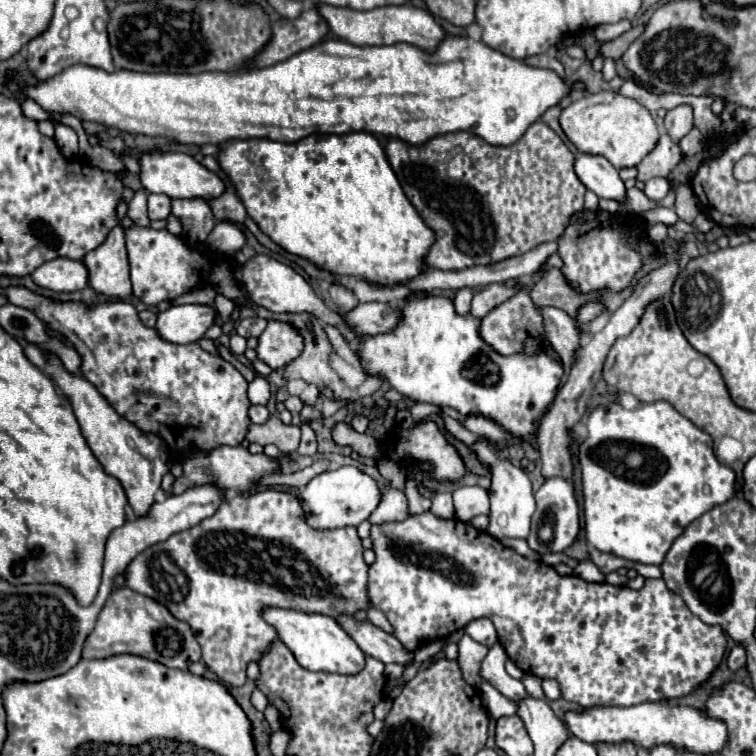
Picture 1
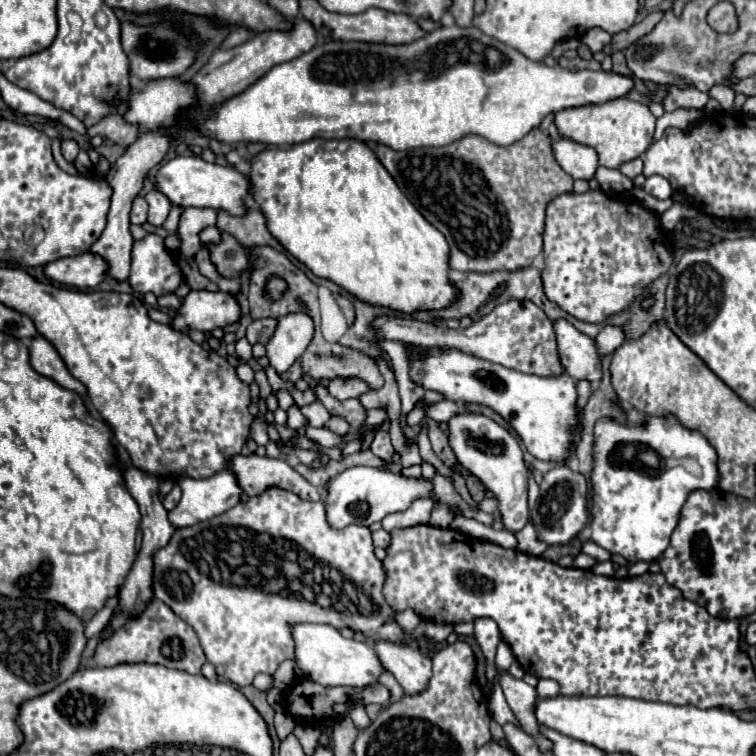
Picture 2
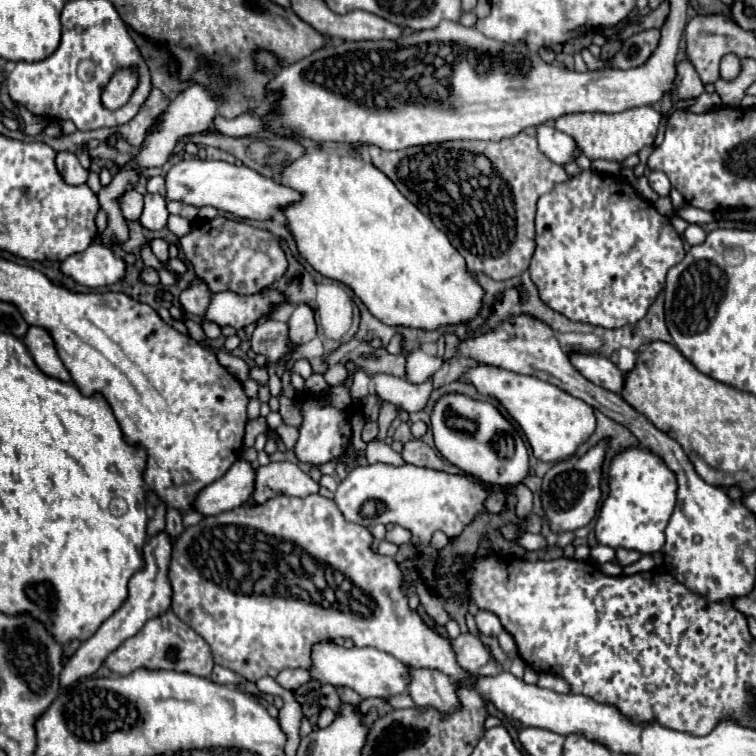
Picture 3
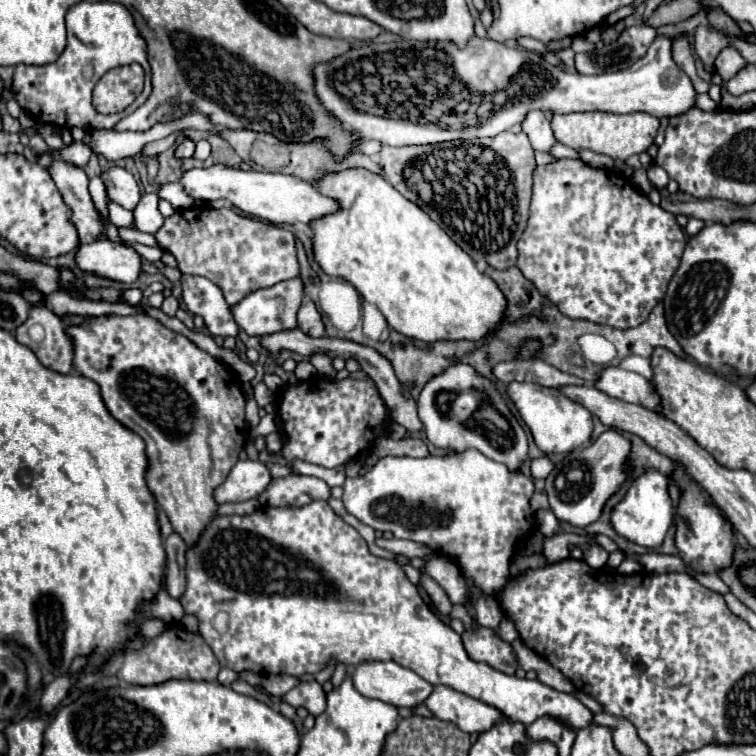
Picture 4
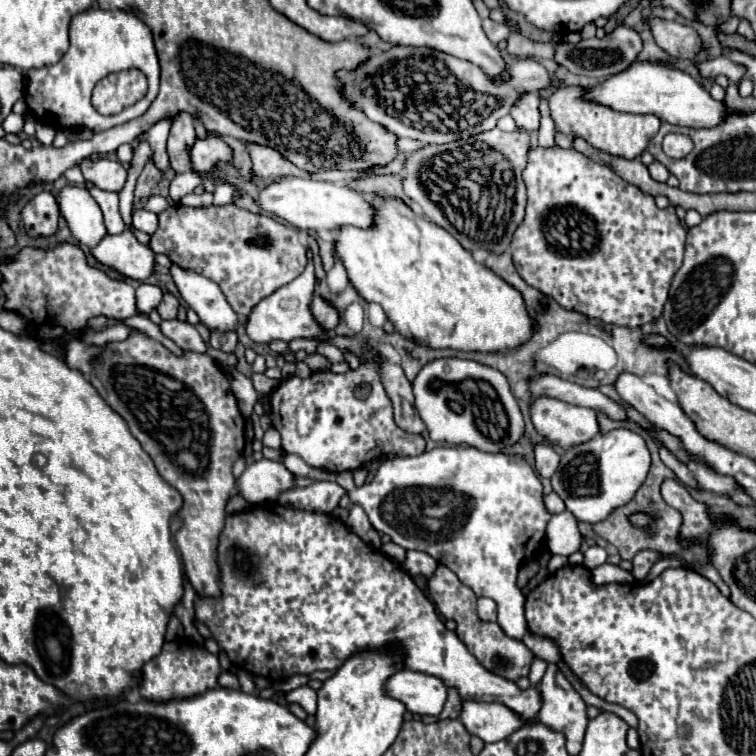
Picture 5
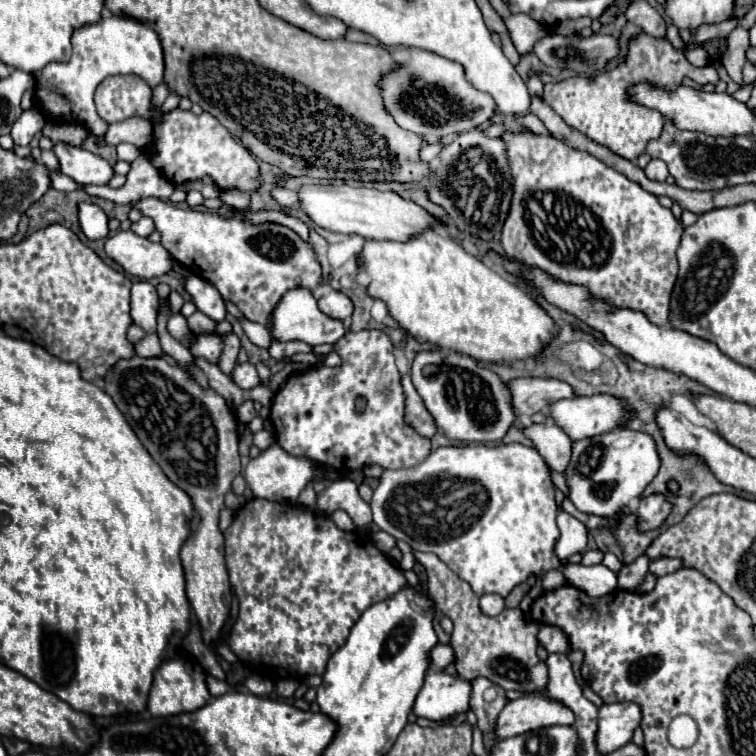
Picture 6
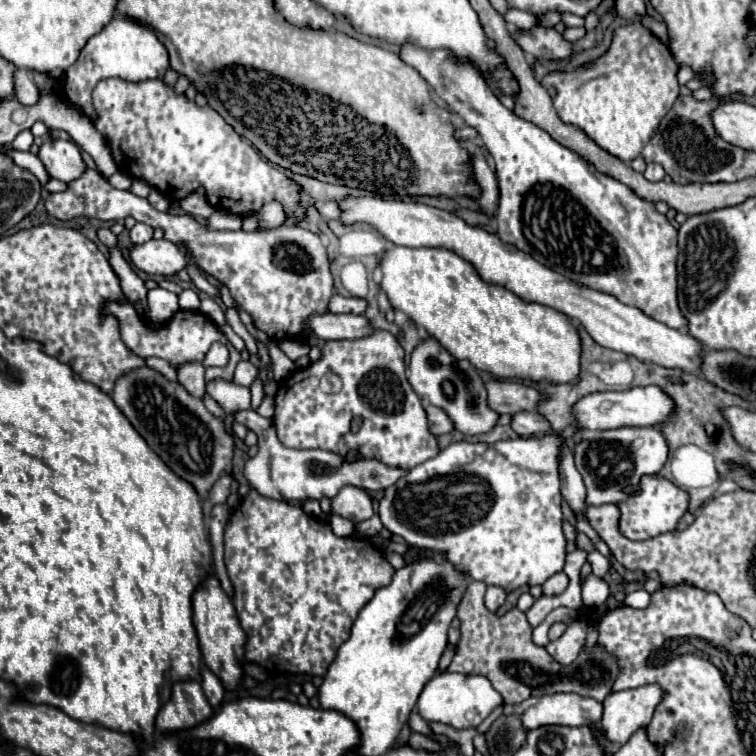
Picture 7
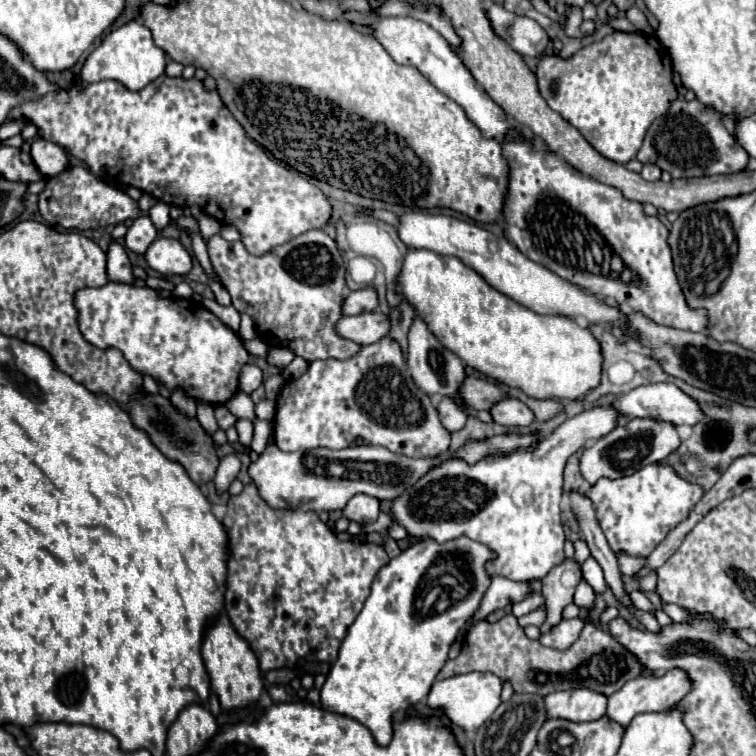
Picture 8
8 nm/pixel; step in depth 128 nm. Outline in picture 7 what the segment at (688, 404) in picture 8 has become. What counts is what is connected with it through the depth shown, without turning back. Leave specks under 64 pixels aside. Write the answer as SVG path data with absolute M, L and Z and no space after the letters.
M644 386L644 388L630 388L624 392L594 392L580 398L574 408L574 424L580 430L612 430L622 426L654 426L666 420L674 410L674 402L658 388L658 386Z

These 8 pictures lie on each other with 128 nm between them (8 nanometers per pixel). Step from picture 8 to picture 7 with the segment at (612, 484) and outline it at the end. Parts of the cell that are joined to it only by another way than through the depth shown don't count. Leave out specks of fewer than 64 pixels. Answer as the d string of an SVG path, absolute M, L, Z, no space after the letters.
M644 476L642 482L636 486L636 490L640 490L640 494L634 494L626 502L618 504L622 512L620 530L630 540L648 540L658 534L674 530L678 520L688 510L688 494L662 476Z

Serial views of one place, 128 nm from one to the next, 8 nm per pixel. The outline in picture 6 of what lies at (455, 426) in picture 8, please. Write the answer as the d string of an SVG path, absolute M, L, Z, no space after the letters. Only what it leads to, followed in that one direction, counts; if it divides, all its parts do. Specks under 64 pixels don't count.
M402 374L400 384L402 384L402 388L404 388L404 398L406 398L406 400L404 400L404 404L406 404L404 422L406 422L408 426L412 426L420 436L432 438L432 436L438 432L438 428L436 428L432 416L428 414L428 410L424 408L424 402L420 400L418 392L414 390L410 376L408 376L408 374Z

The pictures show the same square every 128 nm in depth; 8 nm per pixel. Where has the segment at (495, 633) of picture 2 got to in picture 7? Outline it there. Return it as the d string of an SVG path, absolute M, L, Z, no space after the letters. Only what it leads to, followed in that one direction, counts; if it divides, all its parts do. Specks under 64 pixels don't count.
M488 586L486 596L484 596L484 604L486 604L486 608L488 608L490 612L496 612L496 610L504 604L504 600L506 600L506 592L504 592L502 588L498 588L498 586Z

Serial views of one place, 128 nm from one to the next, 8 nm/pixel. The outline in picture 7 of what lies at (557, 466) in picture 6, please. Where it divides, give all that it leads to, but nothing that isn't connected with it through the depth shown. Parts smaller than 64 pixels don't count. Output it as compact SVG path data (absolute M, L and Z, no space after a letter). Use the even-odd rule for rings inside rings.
M520 412L520 414L512 416L510 426L522 438L530 438L530 436L538 436L538 434L554 434L548 420L544 420L544 416L540 416L538 412ZM562 444L560 446L560 484L562 484L562 496L568 500L574 514L584 514L584 500L586 500L586 488L582 482L582 476L574 468L572 450Z

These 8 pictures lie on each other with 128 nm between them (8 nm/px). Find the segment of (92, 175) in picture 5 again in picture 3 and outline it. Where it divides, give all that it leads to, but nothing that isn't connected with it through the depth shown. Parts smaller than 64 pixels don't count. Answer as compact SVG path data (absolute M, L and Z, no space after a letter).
M130 190L122 196L120 200L120 206L122 206L122 212L124 212L124 218L126 220L134 220L138 222L140 220L140 212L144 208L144 200L142 200L142 194L138 194L136 190Z

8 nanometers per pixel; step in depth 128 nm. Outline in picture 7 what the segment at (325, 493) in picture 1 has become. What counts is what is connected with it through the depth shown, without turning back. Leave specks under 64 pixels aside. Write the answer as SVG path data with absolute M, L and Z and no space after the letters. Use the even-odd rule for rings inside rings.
M550 434L500 440L496 444L450 444L432 460L410 468L392 488L386 488L378 506L378 516L384 528L402 536L410 546L442 552L444 558L470 580L484 582L486 586L500 586L506 592L524 584L544 584L552 574L564 568L566 558L558 478L558 452L562 442L564 438L560 434ZM590 574L582 582L582 602L584 606L600 606L610 598L610 586L604 578Z

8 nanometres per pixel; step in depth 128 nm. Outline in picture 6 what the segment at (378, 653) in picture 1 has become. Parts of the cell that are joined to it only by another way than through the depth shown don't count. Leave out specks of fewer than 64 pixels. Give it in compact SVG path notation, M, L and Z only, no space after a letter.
M522 696L502 708L496 718L494 734L502 740L554 724L570 726L572 722L574 714L566 706L552 702L546 696Z

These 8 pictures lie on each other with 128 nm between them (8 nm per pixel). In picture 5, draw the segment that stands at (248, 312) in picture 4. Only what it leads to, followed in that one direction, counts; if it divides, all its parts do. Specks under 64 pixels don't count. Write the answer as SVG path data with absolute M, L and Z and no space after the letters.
M312 260L308 262L306 270L292 282L280 286L276 292L272 292L272 296L266 296L264 300L260 300L260 304L256 304L256 308L252 308L252 312L246 318L246 334L252 342L272 342L272 340L294 340L294 338L328 338L330 334L326 330L322 330L314 316L310 314L310 300L312 300L312 292L314 292L314 266Z

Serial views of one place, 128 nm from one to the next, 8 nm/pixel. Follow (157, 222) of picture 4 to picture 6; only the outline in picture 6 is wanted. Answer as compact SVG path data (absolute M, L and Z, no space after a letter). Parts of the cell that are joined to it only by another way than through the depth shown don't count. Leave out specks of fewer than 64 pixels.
M142 216L138 222L132 224L132 232L136 232L138 236L148 236L148 234L152 234L152 232L154 232L154 222L152 222L152 218Z

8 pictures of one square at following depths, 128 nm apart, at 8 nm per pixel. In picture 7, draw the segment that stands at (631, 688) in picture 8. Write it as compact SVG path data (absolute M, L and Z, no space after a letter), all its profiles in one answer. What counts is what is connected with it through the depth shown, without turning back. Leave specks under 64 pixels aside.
M658 684L612 692L602 700L604 712L600 720L600 728L606 738L618 746L626 744L630 736L648 726L652 720L654 708L662 700L662 688Z

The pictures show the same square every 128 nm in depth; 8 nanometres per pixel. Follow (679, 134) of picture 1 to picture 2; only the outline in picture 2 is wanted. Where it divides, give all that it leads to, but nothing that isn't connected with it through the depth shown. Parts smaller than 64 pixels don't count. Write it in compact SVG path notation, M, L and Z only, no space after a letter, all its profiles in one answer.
M670 86L668 96L662 102L662 106L664 106L664 110L674 112L678 108L688 108L688 110L690 108L704 108L706 102L708 102L708 94L704 94L704 92L700 92L700 90L692 88L692 86L686 88L686 90Z

